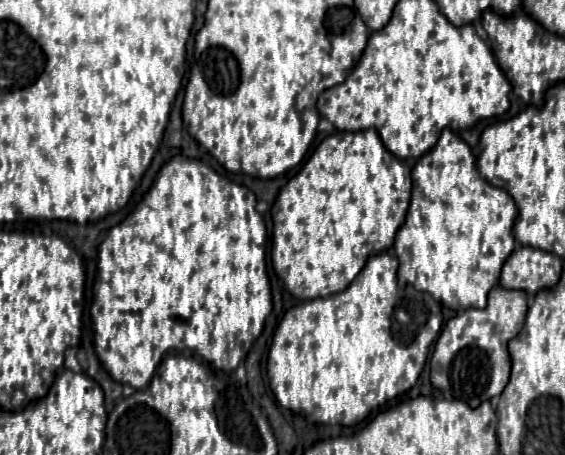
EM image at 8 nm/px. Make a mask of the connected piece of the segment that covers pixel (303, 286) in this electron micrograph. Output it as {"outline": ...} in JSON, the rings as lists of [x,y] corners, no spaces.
{"outline":[[[368,129],[368,131],[358,131],[358,133],[336,133],[330,135],[328,139],[324,139],[318,149],[312,153],[312,157],[306,161],[306,165],[300,169],[298,175],[294,175],[286,187],[280,191],[274,207],[272,207],[272,217],[274,217],[274,243],[272,243],[272,265],[278,273],[278,277],[286,283],[288,291],[298,297],[298,299],[316,299],[316,295],[334,295],[336,291],[344,291],[344,287],[348,287],[348,283],[352,283],[352,279],[360,273],[360,267],[364,267],[364,259],[368,259],[368,255],[376,255],[376,251],[390,251],[394,245],[394,237],[398,233],[398,229],[404,225],[406,221],[406,213],[408,213],[408,205],[410,205],[410,195],[412,195],[412,177],[410,177],[412,169],[408,167],[408,163],[398,161],[382,143],[380,135],[376,129]]]}

